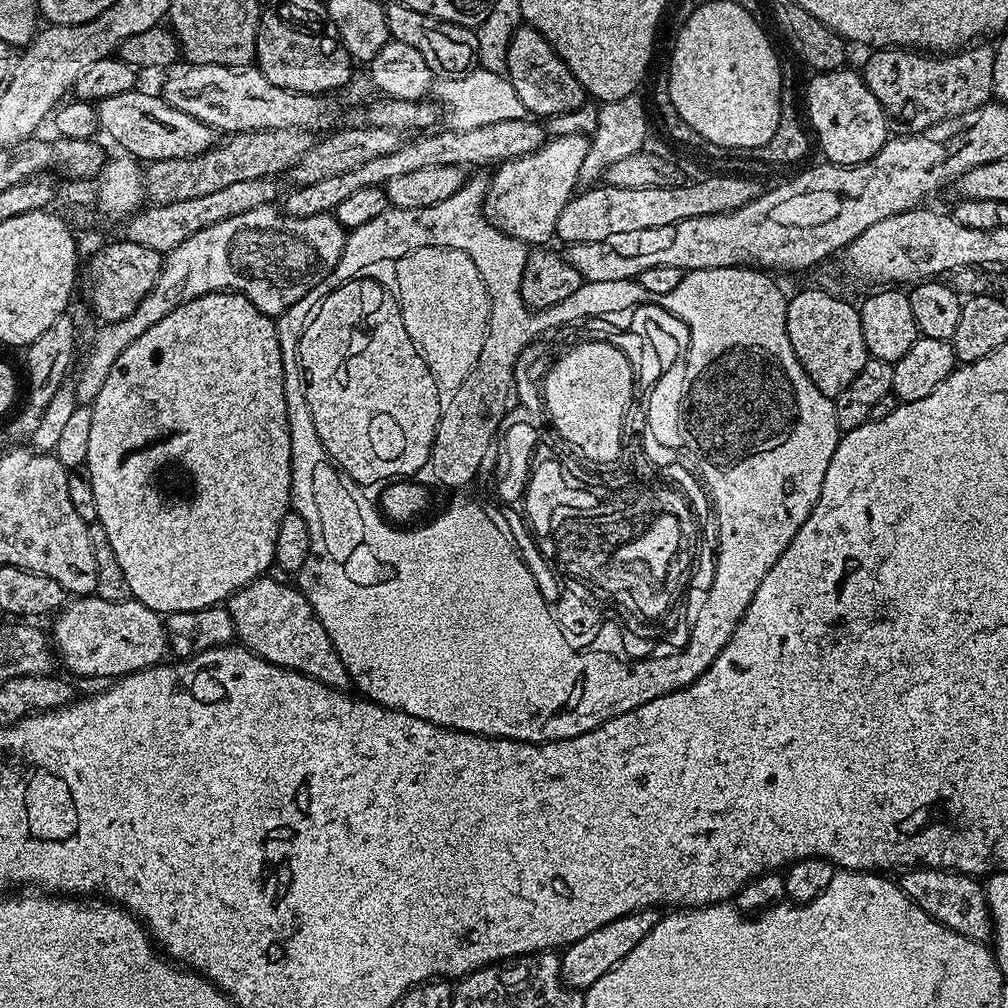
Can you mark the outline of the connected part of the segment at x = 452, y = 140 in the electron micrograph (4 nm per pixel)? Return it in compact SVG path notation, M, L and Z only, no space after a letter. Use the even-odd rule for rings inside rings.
M532 118L496 122L490 126L478 126L478 130L440 131L417 135L409 139L412 140L409 144L401 143L390 154L370 158L370 162L362 162L362 166L357 166L354 170L346 170L346 174L334 174L334 178L322 178L322 182L310 182L310 186L292 190L288 196L288 204L286 203L288 215L308 218L323 212L332 214L335 213L338 202L343 202L349 194L355 194L357 190L362 190L366 186L386 186L390 178L398 178L398 174L410 174L426 166L450 166L451 164L461 166L473 164L476 168L484 168L487 164L499 166L506 160L537 152L546 143L545 125Z

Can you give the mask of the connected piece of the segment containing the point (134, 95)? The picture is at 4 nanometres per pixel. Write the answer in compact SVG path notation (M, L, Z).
M140 91L111 96L96 104L100 132L120 147L117 149L135 156L137 161L151 162L166 158L194 158L209 152L217 143L218 133L209 124L190 118L190 114L182 114L182 110L174 110L174 106L164 101L163 95L151 96Z

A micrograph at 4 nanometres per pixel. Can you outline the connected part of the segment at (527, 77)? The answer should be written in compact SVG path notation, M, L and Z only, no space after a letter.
M521 26L513 34L509 44L506 75L514 90L518 90L518 98L522 98L525 113L533 117L561 116L578 110L586 102L584 87L537 28Z

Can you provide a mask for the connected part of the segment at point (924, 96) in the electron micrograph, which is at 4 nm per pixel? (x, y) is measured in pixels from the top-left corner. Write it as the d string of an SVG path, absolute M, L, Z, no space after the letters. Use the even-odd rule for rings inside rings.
M968 46L951 54L921 54L911 48L878 48L862 67L870 94L878 98L891 127L899 135L927 133L927 128L952 120L955 116L975 114L993 99L995 51Z

